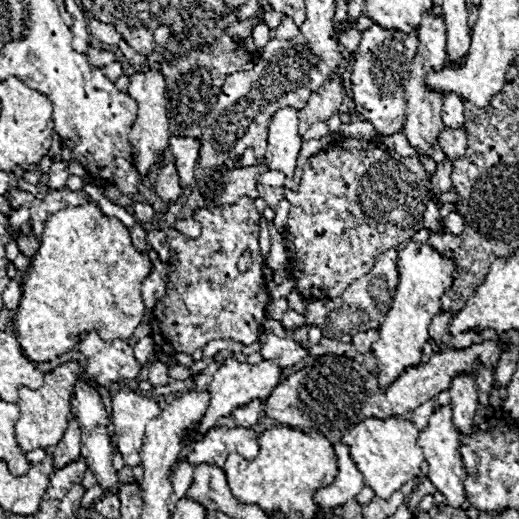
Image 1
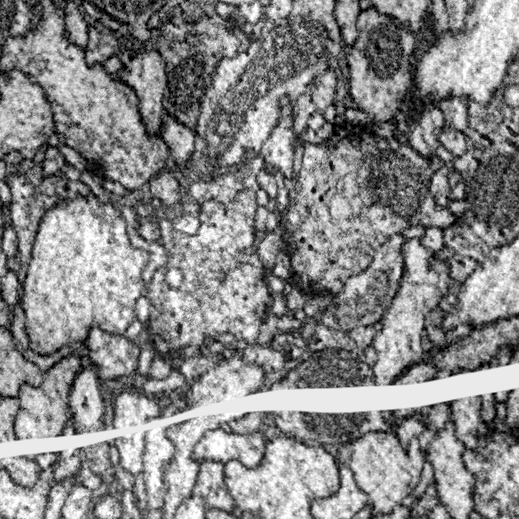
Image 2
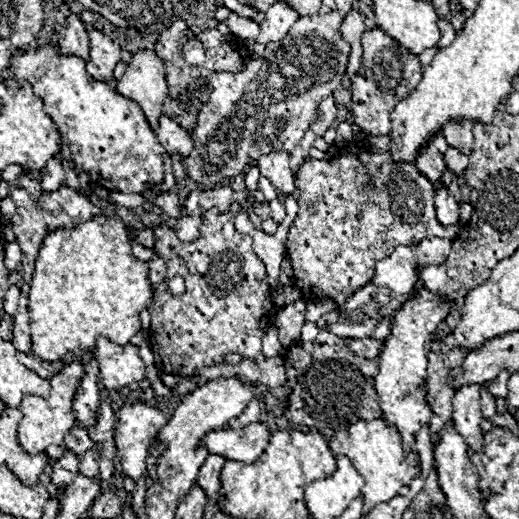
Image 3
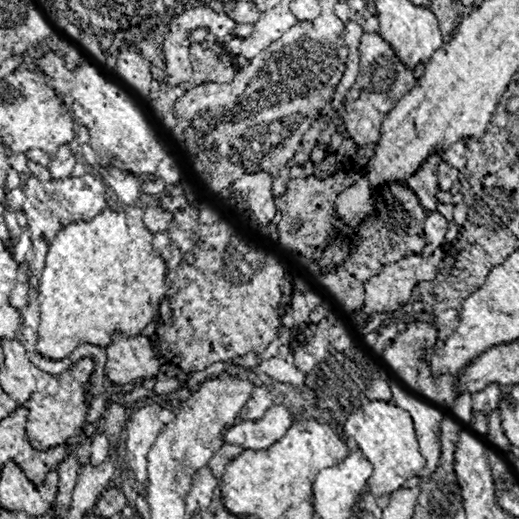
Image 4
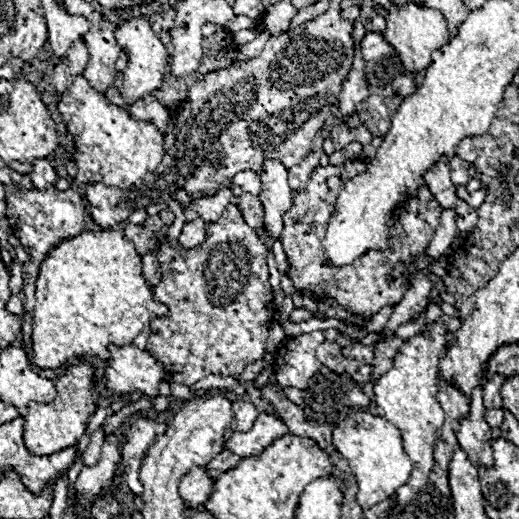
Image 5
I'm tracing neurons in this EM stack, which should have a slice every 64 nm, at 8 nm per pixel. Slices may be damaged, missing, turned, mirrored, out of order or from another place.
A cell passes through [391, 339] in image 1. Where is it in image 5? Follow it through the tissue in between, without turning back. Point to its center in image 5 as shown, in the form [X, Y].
[406, 395]

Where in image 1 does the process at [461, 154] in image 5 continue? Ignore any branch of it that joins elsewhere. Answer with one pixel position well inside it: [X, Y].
[453, 110]

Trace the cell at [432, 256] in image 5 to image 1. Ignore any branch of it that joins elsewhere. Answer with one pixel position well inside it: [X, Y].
[443, 181]

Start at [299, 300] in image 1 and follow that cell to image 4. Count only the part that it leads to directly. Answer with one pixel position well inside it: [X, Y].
[302, 304]

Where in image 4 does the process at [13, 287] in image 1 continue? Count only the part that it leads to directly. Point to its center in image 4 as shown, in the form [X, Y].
[18, 298]

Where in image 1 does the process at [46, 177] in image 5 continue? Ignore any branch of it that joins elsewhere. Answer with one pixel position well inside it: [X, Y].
[57, 178]

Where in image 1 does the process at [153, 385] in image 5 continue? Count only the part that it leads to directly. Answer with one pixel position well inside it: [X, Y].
[113, 362]

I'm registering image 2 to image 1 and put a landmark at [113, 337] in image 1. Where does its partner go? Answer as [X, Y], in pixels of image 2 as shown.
[111, 328]

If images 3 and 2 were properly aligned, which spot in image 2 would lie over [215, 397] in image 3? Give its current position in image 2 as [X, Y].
[214, 391]

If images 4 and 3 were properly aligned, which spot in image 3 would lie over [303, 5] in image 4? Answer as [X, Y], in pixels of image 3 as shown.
[308, 0]

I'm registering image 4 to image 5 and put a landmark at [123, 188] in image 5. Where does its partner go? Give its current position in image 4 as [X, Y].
[142, 170]

